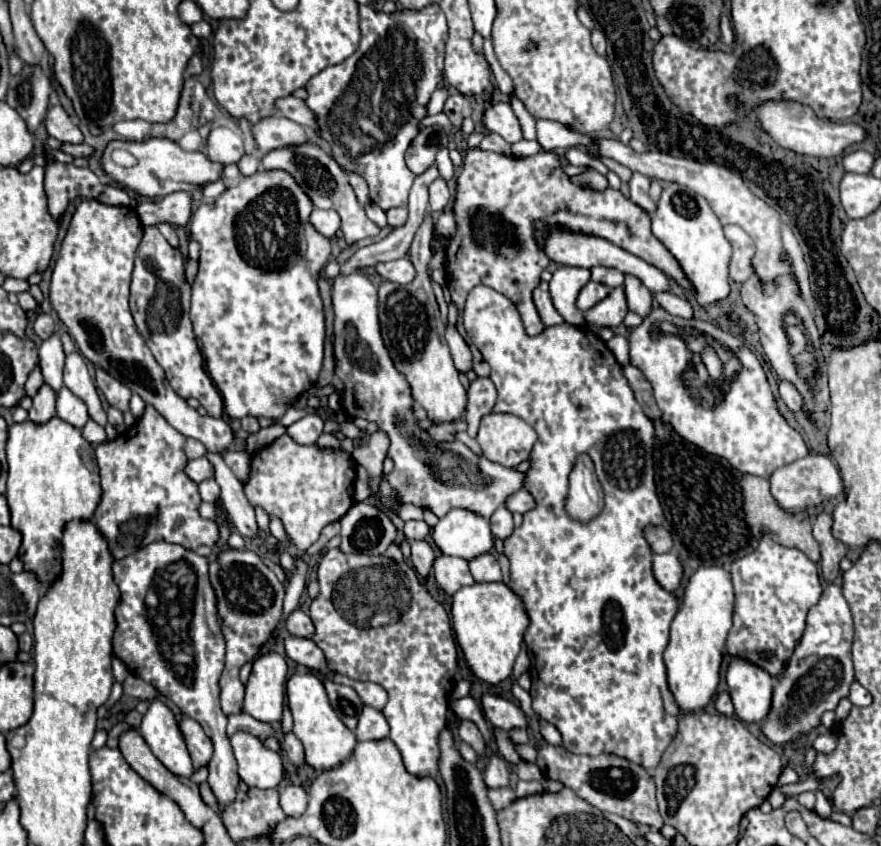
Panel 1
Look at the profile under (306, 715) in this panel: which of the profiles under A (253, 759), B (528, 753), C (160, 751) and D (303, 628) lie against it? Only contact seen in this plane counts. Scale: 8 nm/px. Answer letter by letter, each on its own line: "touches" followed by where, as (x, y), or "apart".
A: apart
B: apart
C: apart
D: apart

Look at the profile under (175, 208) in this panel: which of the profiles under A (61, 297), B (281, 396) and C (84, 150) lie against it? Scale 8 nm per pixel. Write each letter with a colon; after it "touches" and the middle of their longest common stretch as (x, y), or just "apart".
A: touches (138, 217)
B: touches (190, 216)
C: apart

